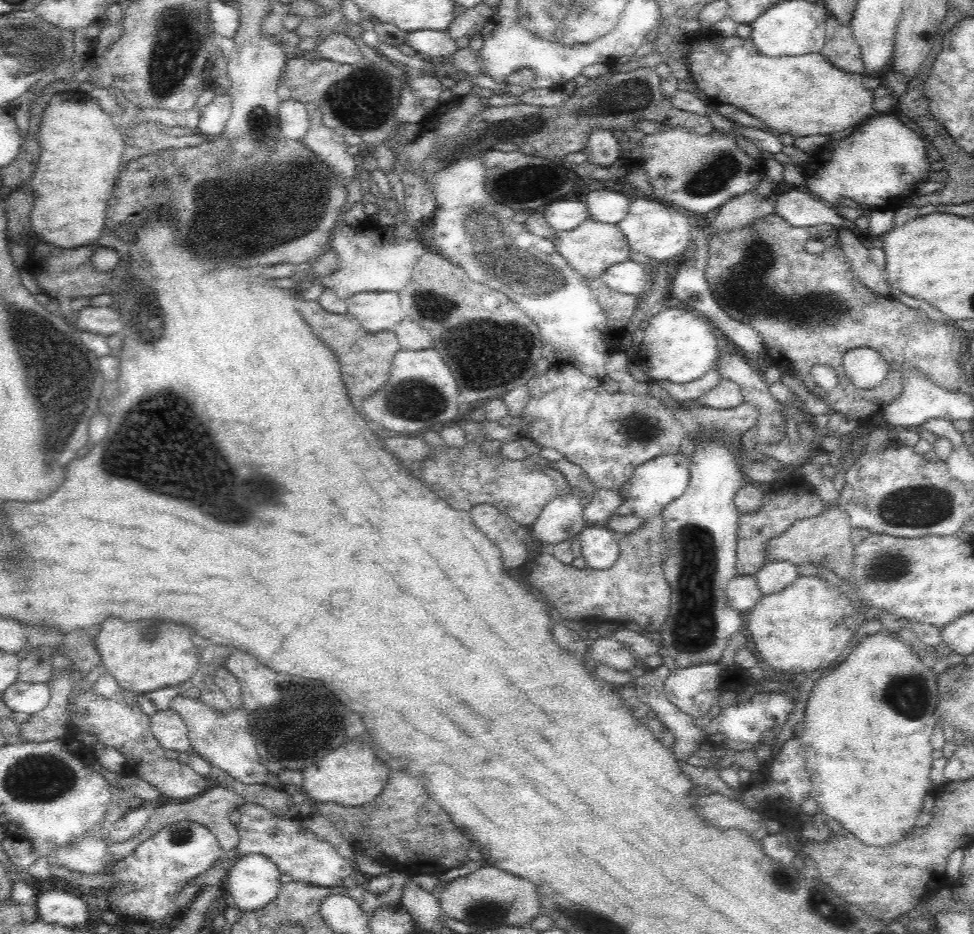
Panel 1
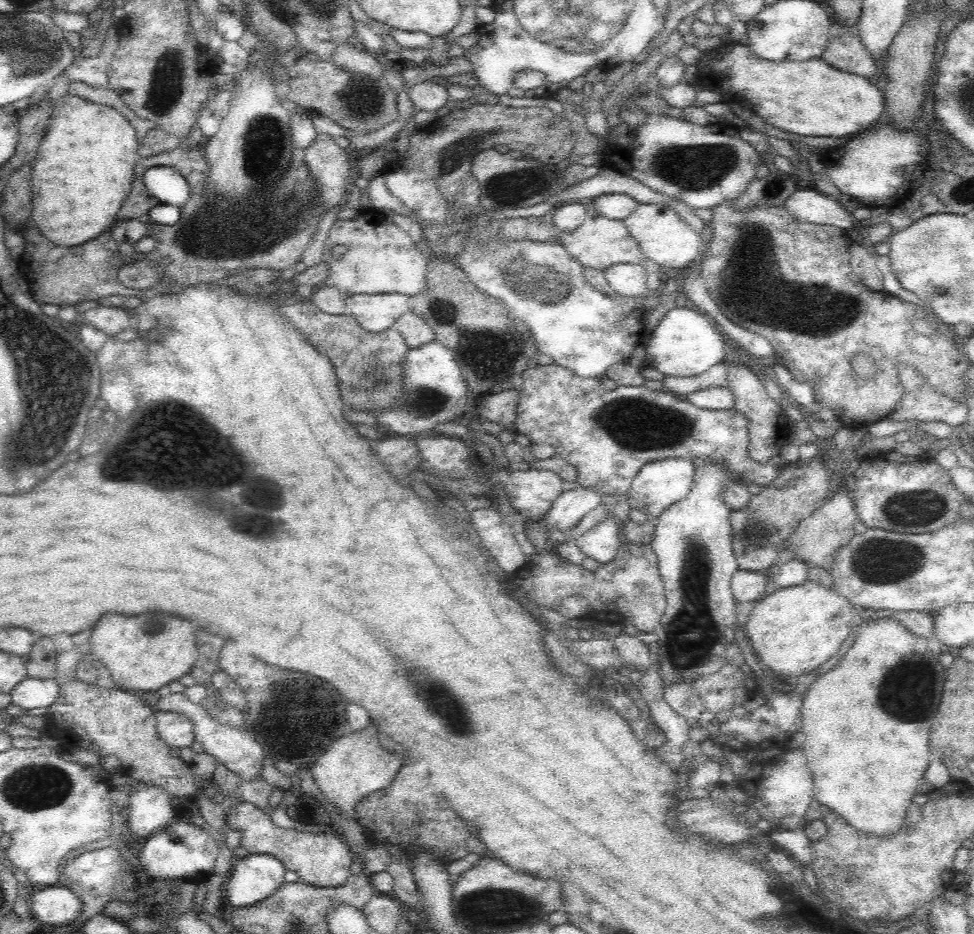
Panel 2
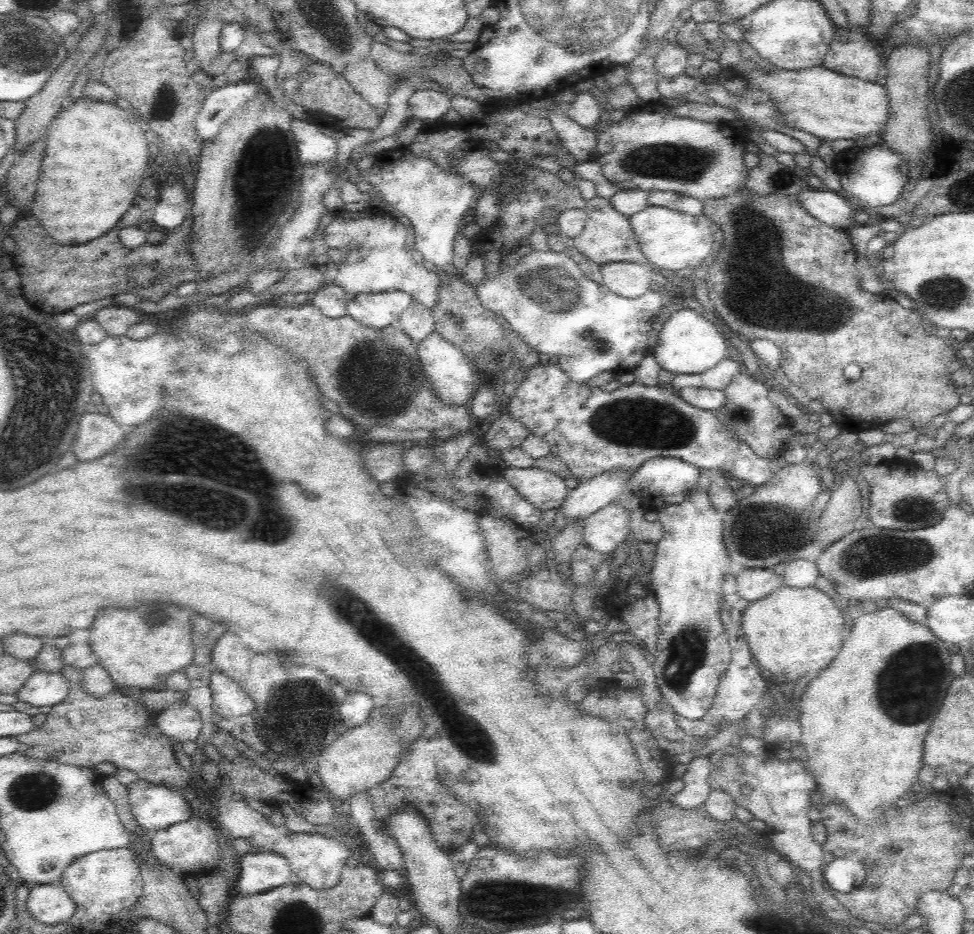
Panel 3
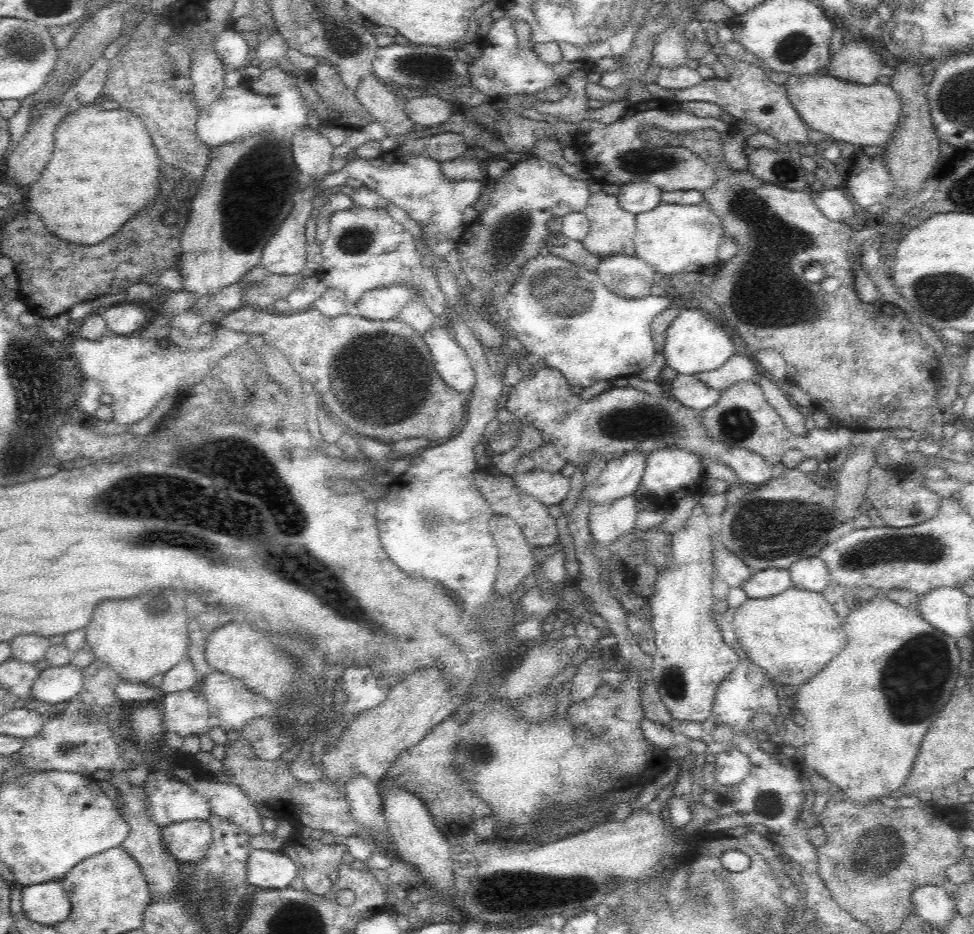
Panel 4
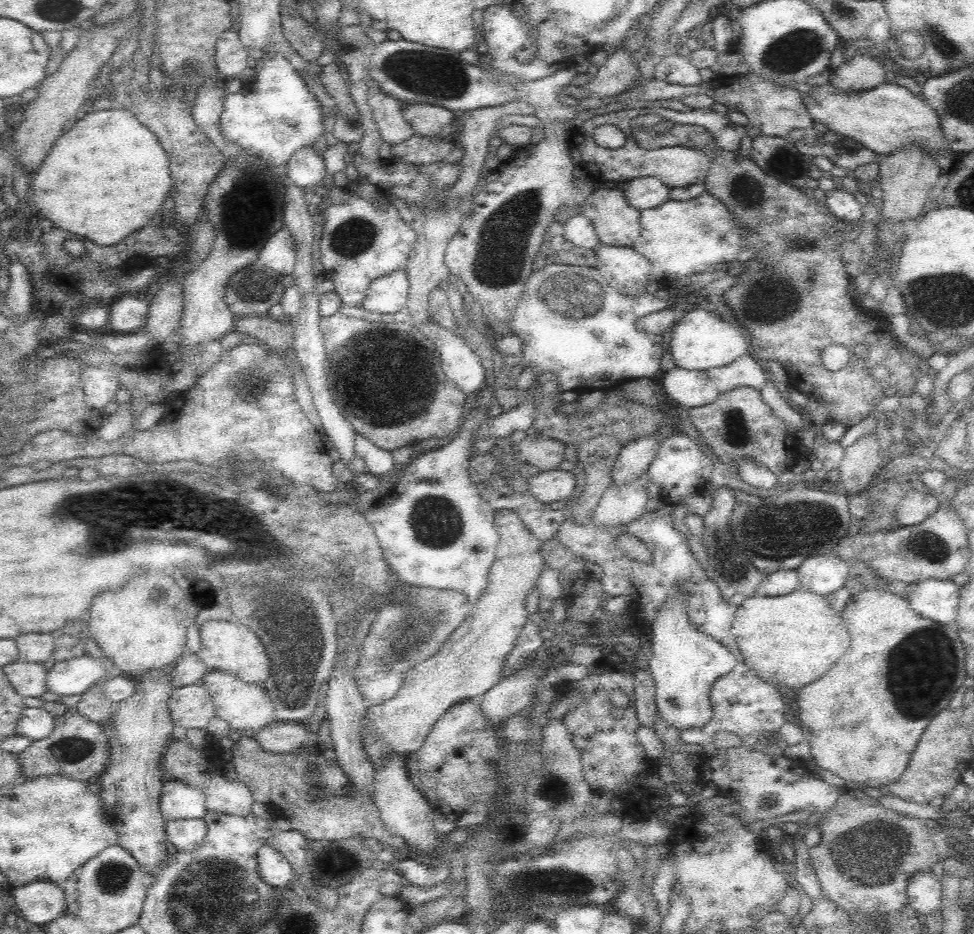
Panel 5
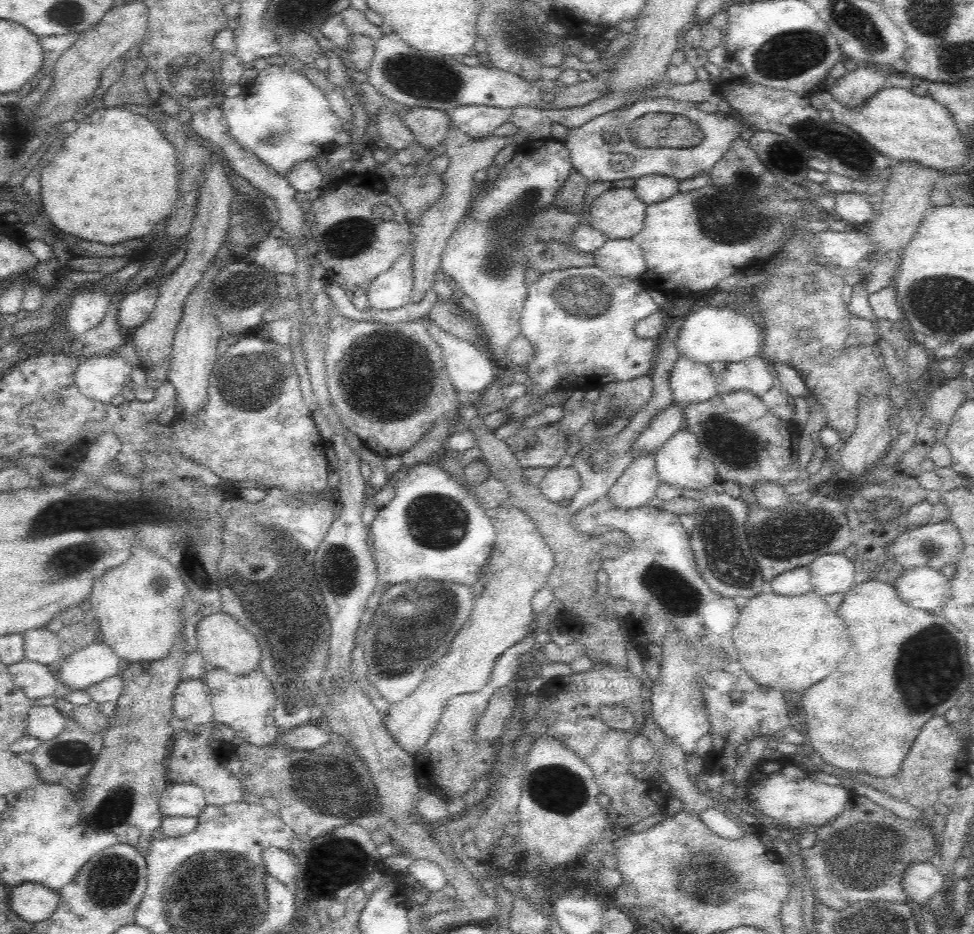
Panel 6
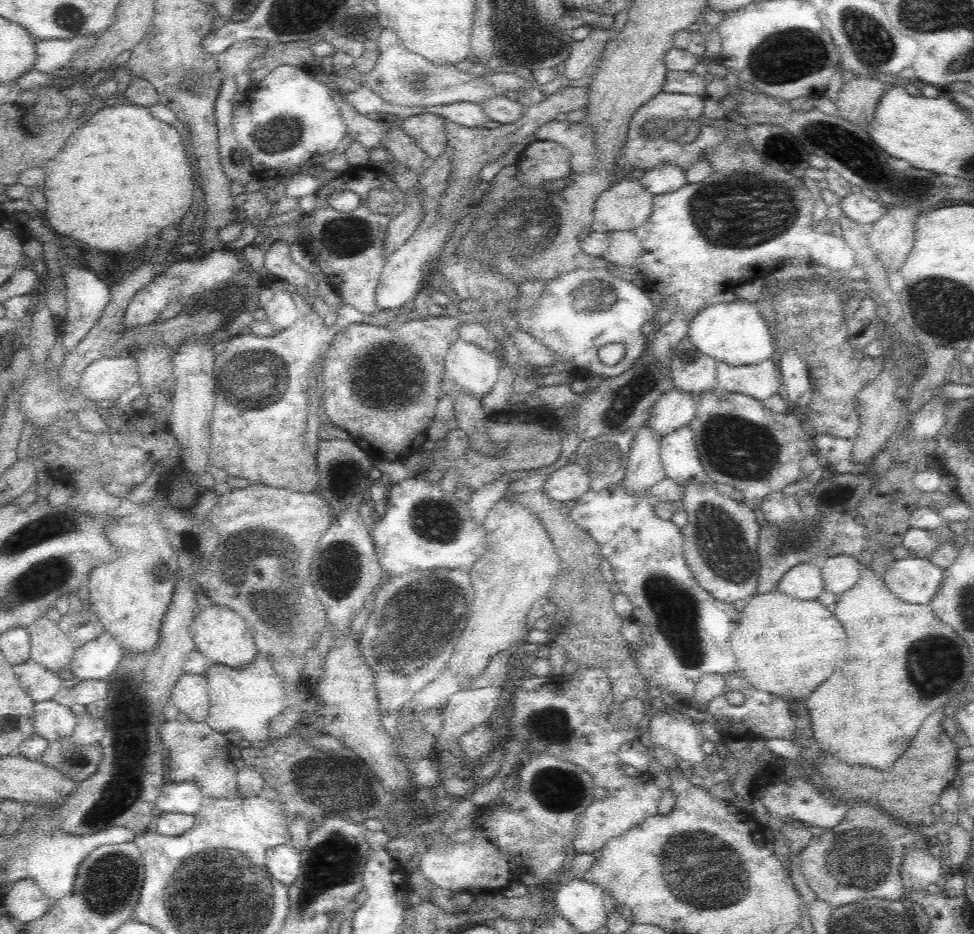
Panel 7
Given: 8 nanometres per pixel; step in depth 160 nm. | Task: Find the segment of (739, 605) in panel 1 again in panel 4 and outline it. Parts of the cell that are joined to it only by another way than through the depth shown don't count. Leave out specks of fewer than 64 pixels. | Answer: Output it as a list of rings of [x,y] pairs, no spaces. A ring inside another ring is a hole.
[[[770,568],[753,572],[752,576],[742,583],[742,588],[749,598],[770,598],[778,596],[790,588],[790,574],[786,570]]]

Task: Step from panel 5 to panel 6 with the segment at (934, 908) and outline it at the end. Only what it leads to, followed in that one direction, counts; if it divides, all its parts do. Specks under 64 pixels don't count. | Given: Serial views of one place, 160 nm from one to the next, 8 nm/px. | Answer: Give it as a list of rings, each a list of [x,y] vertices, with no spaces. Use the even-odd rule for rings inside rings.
[[[930,861],[916,862],[904,870],[901,886],[903,897],[926,909],[932,894],[944,890],[945,878],[940,869]]]

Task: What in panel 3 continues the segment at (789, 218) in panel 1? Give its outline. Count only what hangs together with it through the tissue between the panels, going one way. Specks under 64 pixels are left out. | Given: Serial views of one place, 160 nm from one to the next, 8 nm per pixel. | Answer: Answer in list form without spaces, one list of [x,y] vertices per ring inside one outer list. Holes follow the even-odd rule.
[[[825,187],[819,189],[804,188],[798,197],[800,205],[814,215],[816,220],[833,227],[848,228],[850,216],[857,210],[841,192],[833,192]]]

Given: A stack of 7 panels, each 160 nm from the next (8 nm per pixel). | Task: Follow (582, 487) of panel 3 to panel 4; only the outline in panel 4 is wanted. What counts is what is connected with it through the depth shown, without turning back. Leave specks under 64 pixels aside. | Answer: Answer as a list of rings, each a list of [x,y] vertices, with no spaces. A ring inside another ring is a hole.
[[[632,450],[609,460],[606,468],[585,488],[584,498],[596,505],[634,494],[641,485],[646,459],[647,454]]]

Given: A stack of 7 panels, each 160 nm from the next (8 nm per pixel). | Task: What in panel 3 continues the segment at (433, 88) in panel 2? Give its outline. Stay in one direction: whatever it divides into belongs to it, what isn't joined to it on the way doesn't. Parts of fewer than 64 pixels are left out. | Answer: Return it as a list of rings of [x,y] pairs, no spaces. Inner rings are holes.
[[[415,90],[408,99],[412,119],[439,121],[451,108],[450,94],[436,90]]]

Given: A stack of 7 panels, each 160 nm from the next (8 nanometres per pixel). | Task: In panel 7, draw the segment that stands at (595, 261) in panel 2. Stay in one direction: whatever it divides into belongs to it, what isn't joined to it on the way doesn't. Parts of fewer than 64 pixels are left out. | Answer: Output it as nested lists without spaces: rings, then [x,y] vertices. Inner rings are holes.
[[[620,174],[594,207],[591,230],[634,230],[652,214],[654,195],[644,189],[642,182]]]

